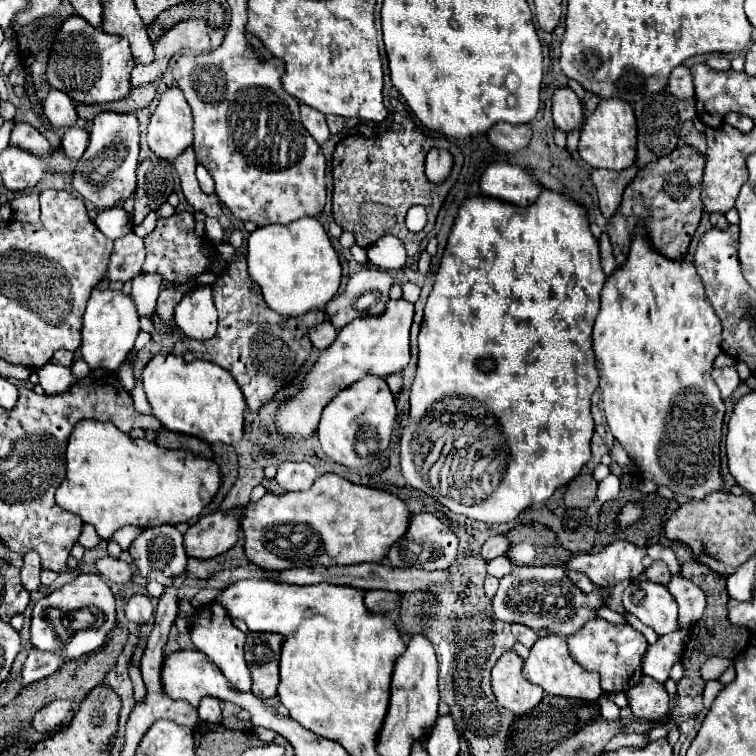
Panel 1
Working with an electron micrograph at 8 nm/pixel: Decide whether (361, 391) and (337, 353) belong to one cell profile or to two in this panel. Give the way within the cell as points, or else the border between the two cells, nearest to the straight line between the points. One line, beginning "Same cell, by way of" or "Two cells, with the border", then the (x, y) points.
Two cells, with the border (318, 425), (324, 408), (340, 392), (343, 392), (346, 388), (351, 388), (356, 382), (363, 380), (364, 376), (374, 375), (385, 379)

